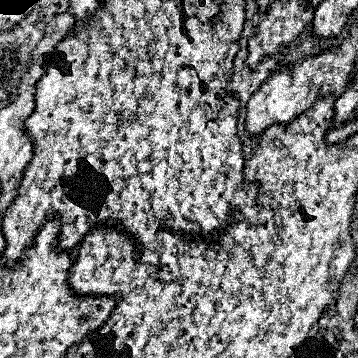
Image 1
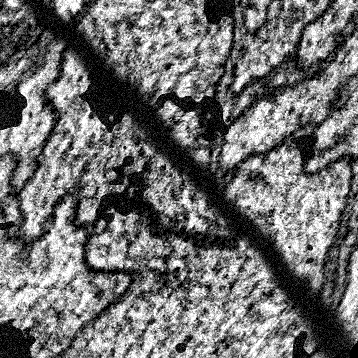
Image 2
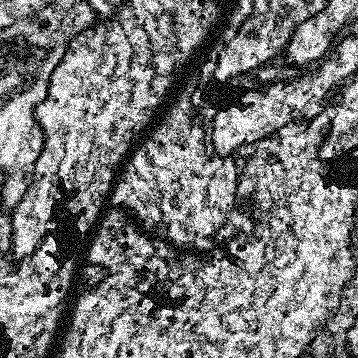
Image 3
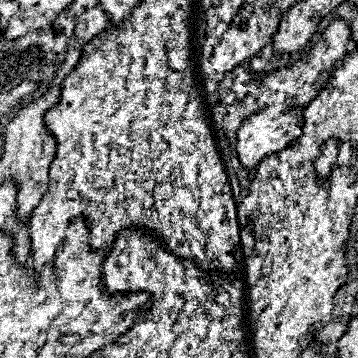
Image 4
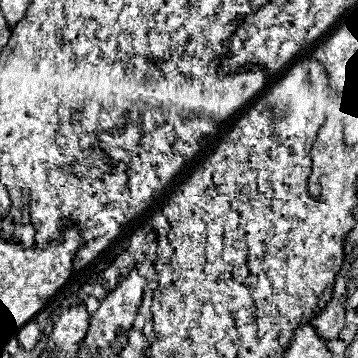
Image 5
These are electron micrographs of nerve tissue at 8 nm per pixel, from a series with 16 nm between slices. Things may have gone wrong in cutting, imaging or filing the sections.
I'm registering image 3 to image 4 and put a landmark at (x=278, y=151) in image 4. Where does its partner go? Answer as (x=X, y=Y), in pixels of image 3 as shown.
(x=256, y=142)

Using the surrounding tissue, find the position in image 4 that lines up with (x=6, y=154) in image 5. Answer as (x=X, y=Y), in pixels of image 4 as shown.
(x=337, y=243)

